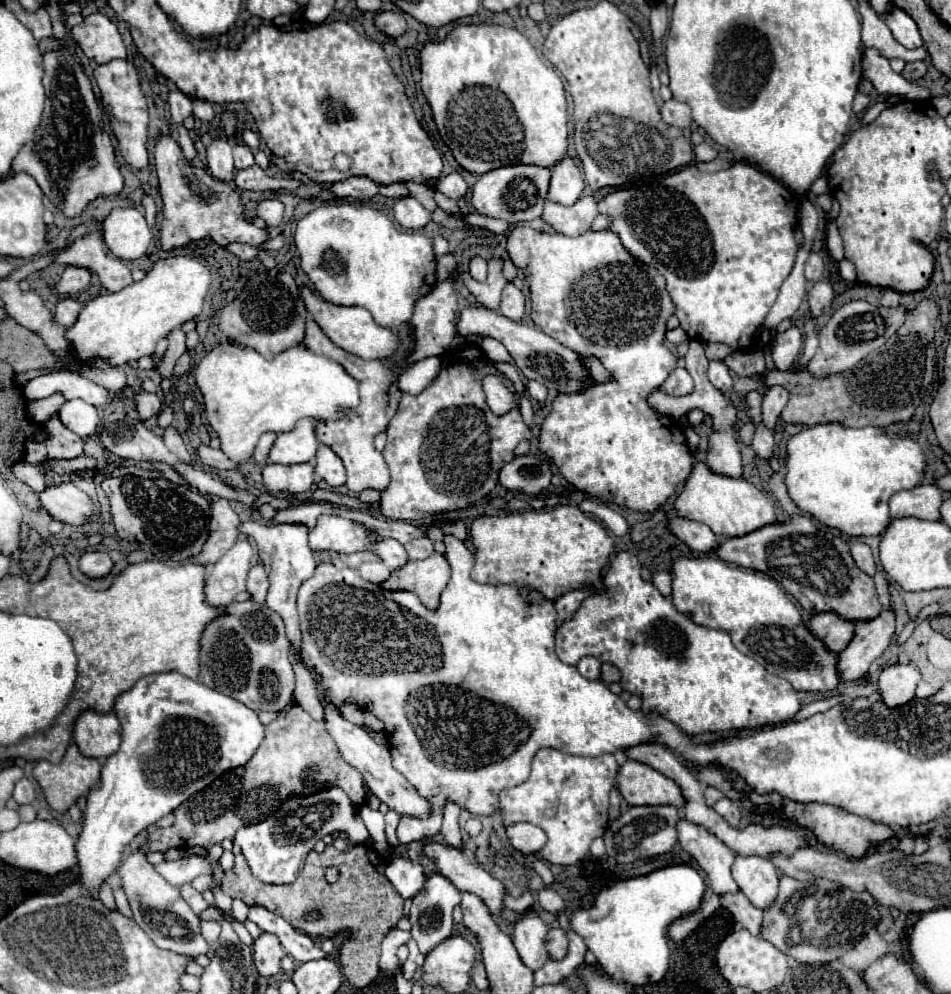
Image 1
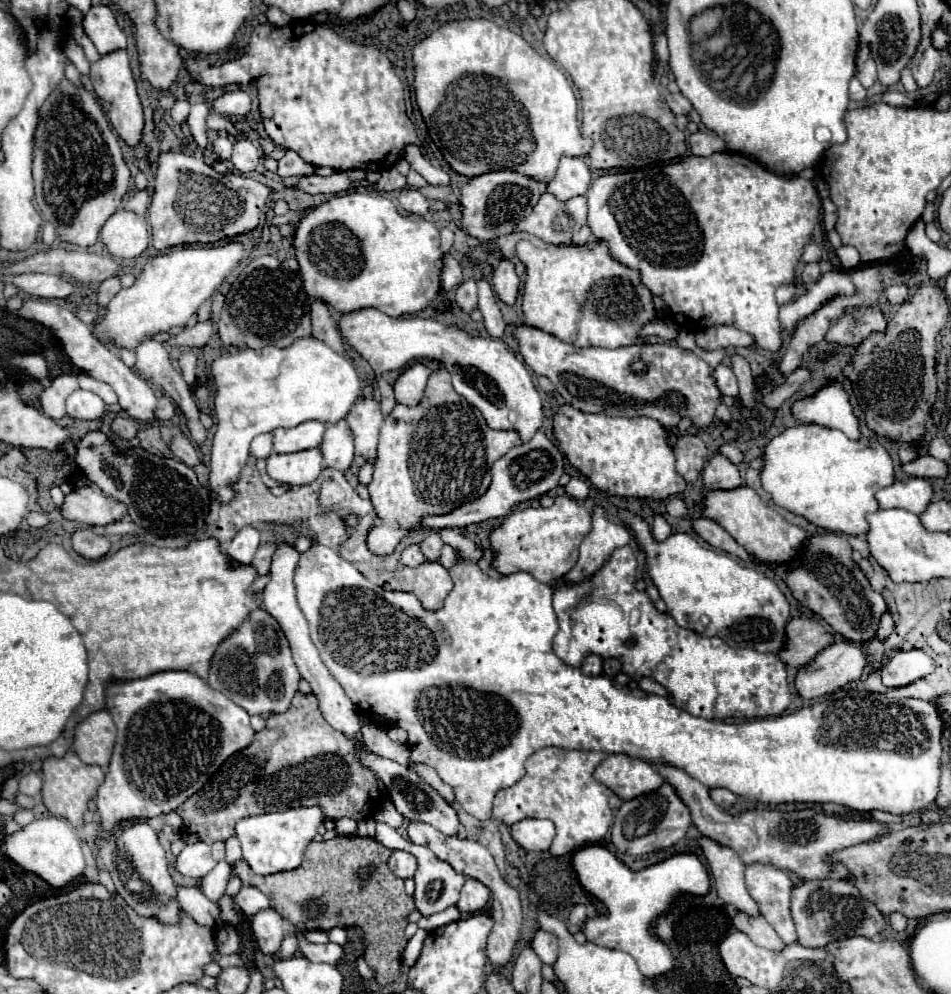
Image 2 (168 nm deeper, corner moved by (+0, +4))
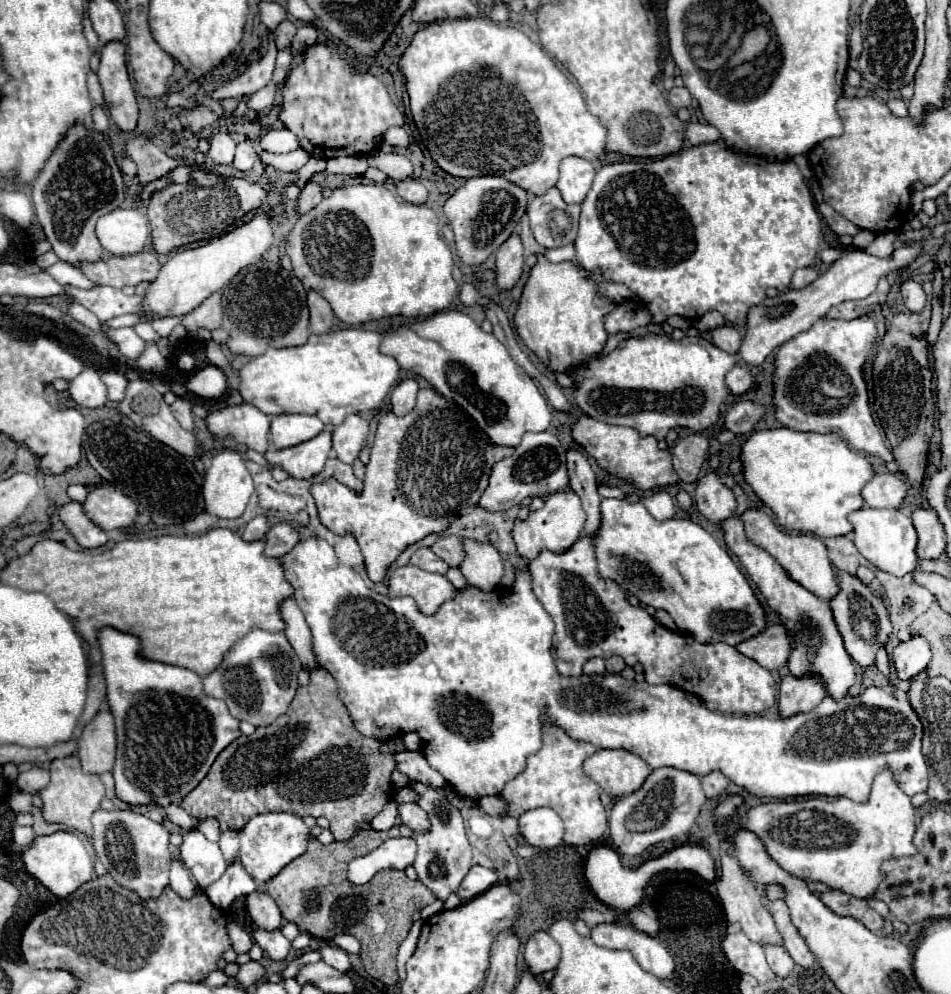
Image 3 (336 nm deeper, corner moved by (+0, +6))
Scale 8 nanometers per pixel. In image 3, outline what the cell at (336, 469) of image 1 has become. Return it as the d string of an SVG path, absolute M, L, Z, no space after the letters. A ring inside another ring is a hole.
M358 414L346 416L338 428L332 428L332 450L334 456L346 464L352 464L358 458L362 442L368 434L368 422Z

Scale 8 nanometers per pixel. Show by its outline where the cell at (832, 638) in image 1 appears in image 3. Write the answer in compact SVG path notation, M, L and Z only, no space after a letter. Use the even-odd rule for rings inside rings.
M776 624L754 636L754 640L746 640L736 648L742 654L754 658L764 668L778 670L788 662L788 656L792 652L792 636L788 634L784 624Z

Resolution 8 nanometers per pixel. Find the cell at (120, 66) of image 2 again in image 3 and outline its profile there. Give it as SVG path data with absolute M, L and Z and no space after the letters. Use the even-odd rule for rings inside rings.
M124 42L104 44L98 78L104 90L104 102L108 102L112 120L122 132L132 132L138 122L138 104L126 70Z

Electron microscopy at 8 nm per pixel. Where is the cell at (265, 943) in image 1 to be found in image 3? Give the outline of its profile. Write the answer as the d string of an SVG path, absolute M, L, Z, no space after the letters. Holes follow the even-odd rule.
M258 890L258 892L254 892L254 896L248 896L246 898L246 910L248 910L252 924L256 928L262 928L268 932L282 928L280 908L270 896L266 896L266 892Z

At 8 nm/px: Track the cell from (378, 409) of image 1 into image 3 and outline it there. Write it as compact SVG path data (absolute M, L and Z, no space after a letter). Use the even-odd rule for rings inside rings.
M308 290L308 308L310 308L310 332L326 334L334 324L334 314L328 304L318 292Z

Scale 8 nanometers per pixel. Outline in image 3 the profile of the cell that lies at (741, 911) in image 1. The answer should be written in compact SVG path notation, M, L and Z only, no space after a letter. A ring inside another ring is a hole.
M762 944L762 948L764 948L766 960L768 960L770 968L774 970L774 974L780 976L780 978L788 976L790 970L792 970L792 966L794 966L794 960L790 958L790 954L782 946L778 946L778 944L774 944L774 946Z

